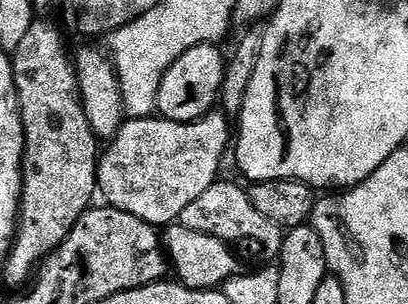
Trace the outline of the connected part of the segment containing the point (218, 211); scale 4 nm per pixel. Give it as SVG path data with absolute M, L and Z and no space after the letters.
M225 180L214 182L212 188L207 188L197 200L192 200L192 204L188 204L188 208L184 208L180 225L219 238L221 242L227 244L259 242L270 256L277 256L282 251L283 227L268 220L268 216L256 212L249 193L245 189L241 190L234 182L225 182Z

